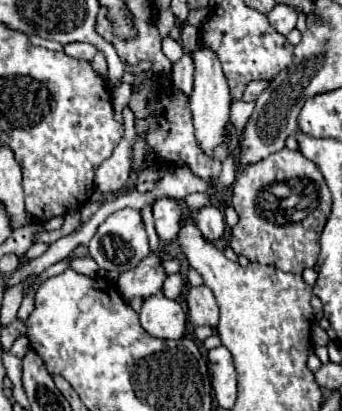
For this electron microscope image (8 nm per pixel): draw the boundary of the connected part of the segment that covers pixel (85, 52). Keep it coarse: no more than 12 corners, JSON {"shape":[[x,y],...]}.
{"shape":[[73,42],[65,54],[81,60],[93,60],[97,48],[93,44]]}

